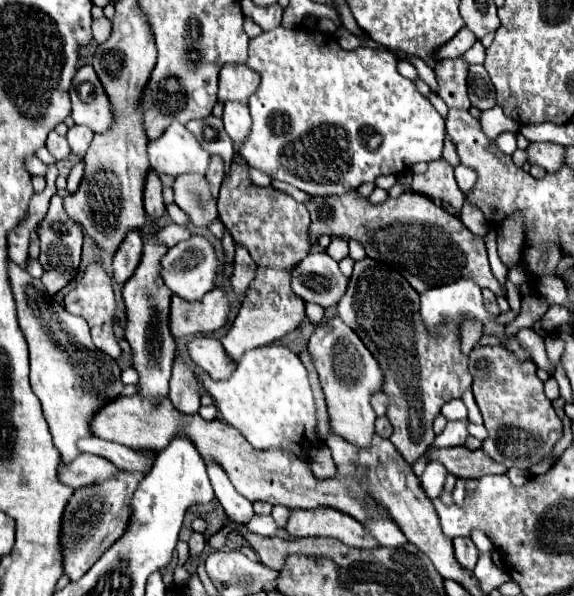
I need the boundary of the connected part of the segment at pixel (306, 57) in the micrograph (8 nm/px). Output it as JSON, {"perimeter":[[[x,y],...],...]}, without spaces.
{"perimeter":[[[276,27],[272,31],[262,33],[260,37],[254,37],[250,41],[250,49],[248,49],[248,67],[252,67],[254,71],[260,73],[262,83],[258,87],[258,91],[250,97],[248,107],[250,107],[250,115],[252,115],[252,129],[248,133],[248,137],[244,139],[242,147],[240,147],[240,155],[246,159],[246,163],[250,167],[256,167],[260,171],[264,171],[266,175],[270,175],[272,179],[278,181],[286,181],[294,187],[298,187],[300,191],[308,193],[308,195],[344,195],[344,191],[356,189],[362,183],[374,181],[378,175],[400,175],[406,169],[410,169],[414,163],[418,161],[436,161],[442,157],[442,149],[444,149],[444,119],[442,115],[432,107],[432,103],[422,97],[416,89],[416,85],[410,79],[404,79],[398,73],[398,57],[390,51],[378,51],[378,49],[370,49],[370,47],[358,47],[354,51],[344,51],[334,37],[330,35],[322,35],[322,33],[312,33],[304,27],[296,27],[296,29],[284,29],[284,27]]]}

